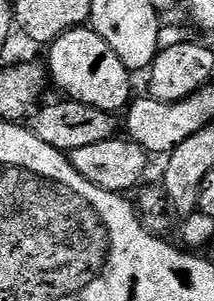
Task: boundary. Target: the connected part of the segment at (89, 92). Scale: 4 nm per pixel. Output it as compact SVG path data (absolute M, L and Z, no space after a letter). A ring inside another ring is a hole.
M91 26L75 27L72 31L62 33L47 51L46 66L51 82L57 83L67 98L113 113L123 112L132 102L133 72L122 65L118 53L114 53L114 49L110 49L110 45L106 45L106 41L102 41L102 37Z

